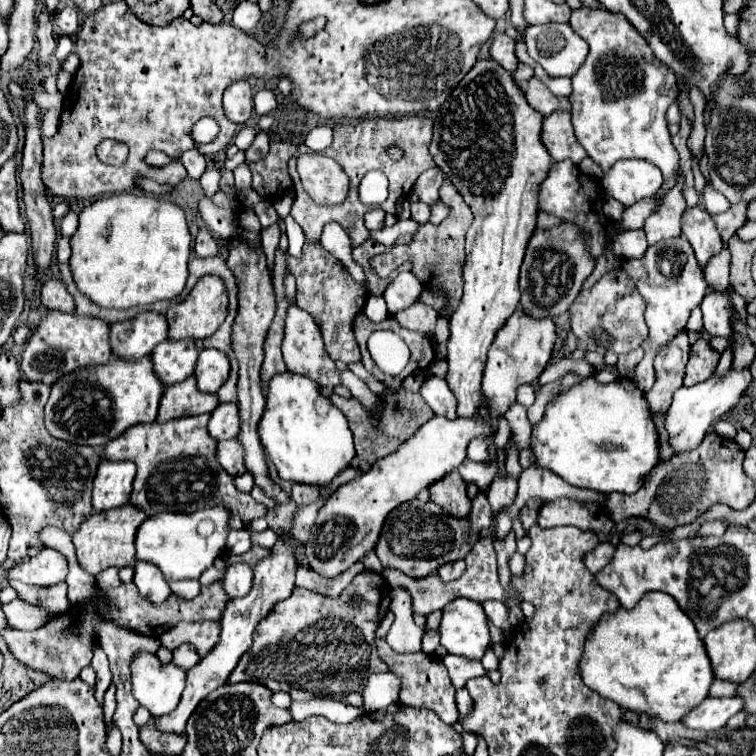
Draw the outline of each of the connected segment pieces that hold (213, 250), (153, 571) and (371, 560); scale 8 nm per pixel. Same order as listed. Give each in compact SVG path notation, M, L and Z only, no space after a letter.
M202 227L198 231L196 239L194 239L194 253L198 257L204 257L204 259L214 257L218 253L218 243L216 243L216 239L212 237L212 233L206 227Z
M136 561L134 571L136 571L134 583L140 589L142 597L150 599L152 603L162 603L170 595L170 587L156 565L146 563L146 561Z
M372 549L372 551L368 551L368 553L364 555L364 559L362 559L362 563L364 563L364 567L366 567L368 571L374 571L374 573L382 573L382 571L384 571L384 567L382 567L382 563L380 563L380 559L376 557L376 553L374 553L374 549Z

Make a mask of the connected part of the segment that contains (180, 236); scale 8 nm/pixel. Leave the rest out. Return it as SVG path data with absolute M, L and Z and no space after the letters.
M112 195L86 205L78 213L78 231L70 239L70 271L76 287L98 307L130 309L178 297L188 279L190 231L178 205L148 195Z

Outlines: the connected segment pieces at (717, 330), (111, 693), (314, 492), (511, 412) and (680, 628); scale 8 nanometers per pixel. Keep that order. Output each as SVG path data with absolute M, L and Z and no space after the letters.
M706 295L702 305L704 329L710 335L730 337L730 311L726 311L726 303L722 303L722 295Z
M112 685L108 691L106 691L106 703L104 703L104 721L106 721L106 729L110 733L112 729L112 723L114 723L114 711L116 711L116 687Z
M294 483L292 487L292 499L298 503L298 505L308 505L308 503L314 503L320 495L320 489L314 487L314 485L304 485L304 483Z
M512 403L512 407L506 411L506 419L510 423L510 429L514 433L514 441L518 443L520 449L530 445L530 431L532 431L532 423L526 417L526 407L522 407L520 403Z
M650 591L636 603L634 609L618 607L618 611L610 611L602 615L602 619L598 619L590 635L586 635L578 671L582 675L582 681L592 691L606 699L612 699L624 709L646 713L662 721L680 721L692 711L692 707L698 707L698 703L708 697L708 687L714 681L714 673L710 671L708 661L710 659L706 655L702 639L698 639L694 623L686 619L686 613L682 613L678 603L666 593Z

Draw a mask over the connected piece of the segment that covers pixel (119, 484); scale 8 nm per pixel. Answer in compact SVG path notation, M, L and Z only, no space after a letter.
M102 459L92 489L94 511L102 513L126 505L130 499L132 481L134 481L132 463L110 463L108 459Z

